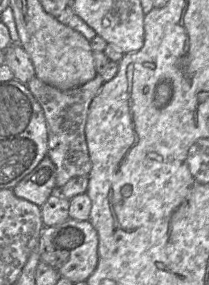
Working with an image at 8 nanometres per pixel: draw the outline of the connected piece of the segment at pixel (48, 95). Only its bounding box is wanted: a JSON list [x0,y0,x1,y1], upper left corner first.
[26,75,103,192]

